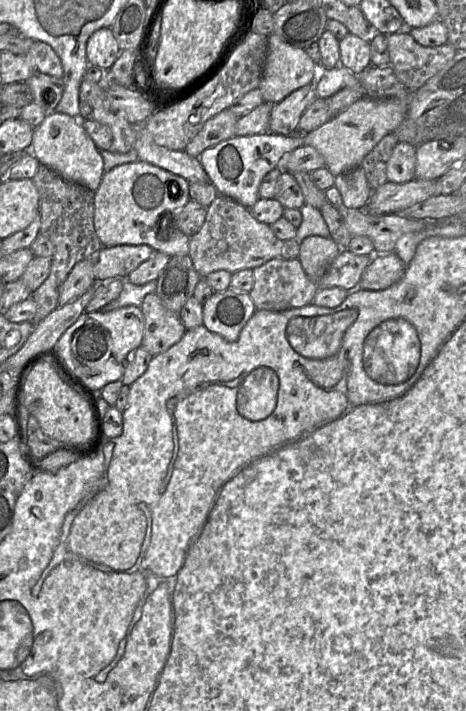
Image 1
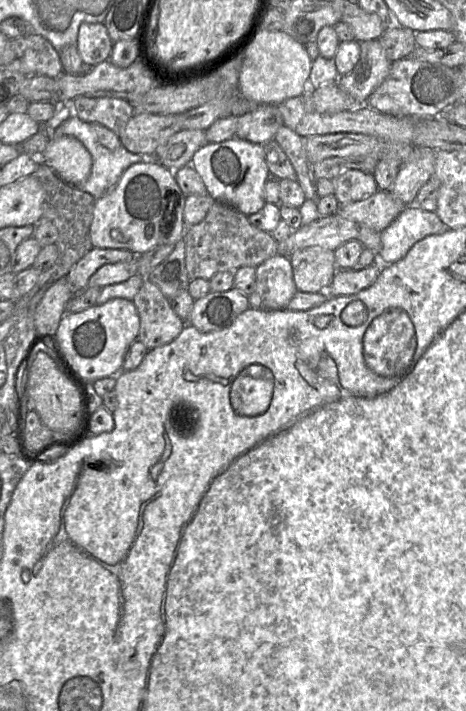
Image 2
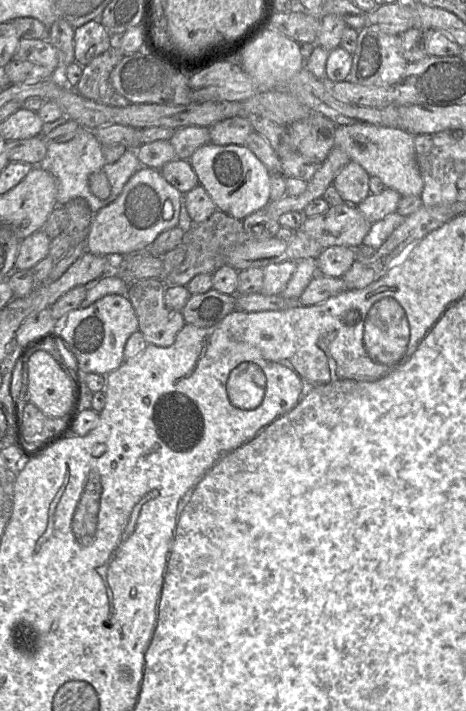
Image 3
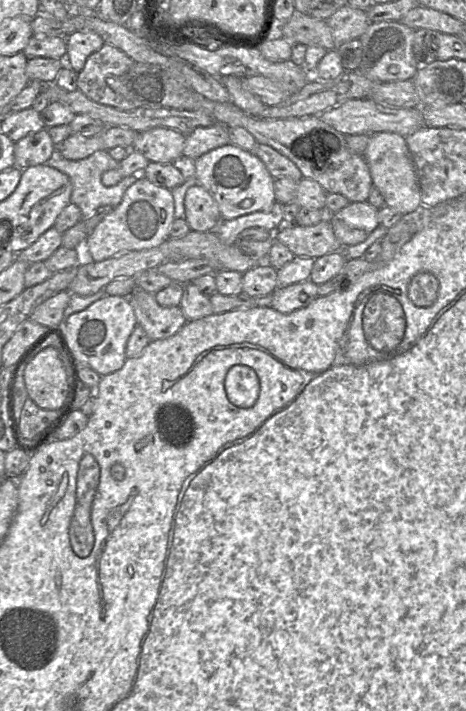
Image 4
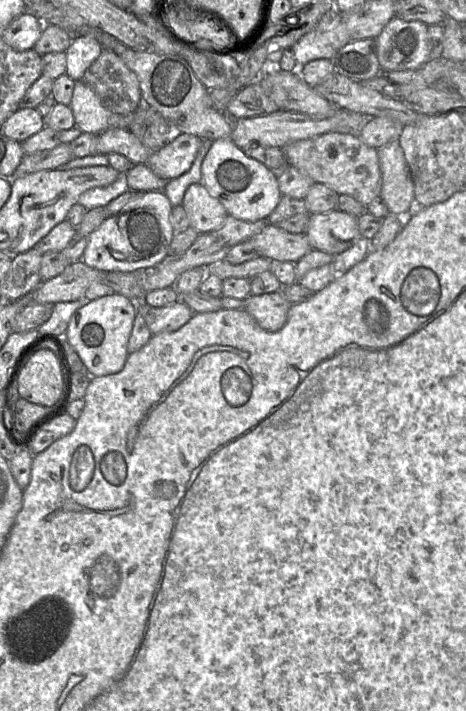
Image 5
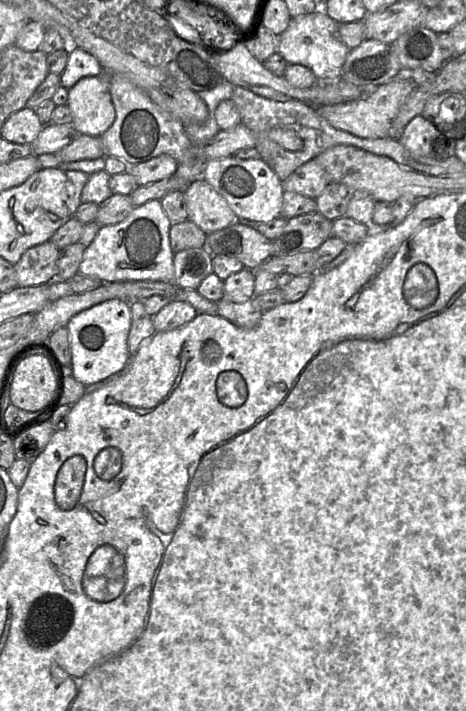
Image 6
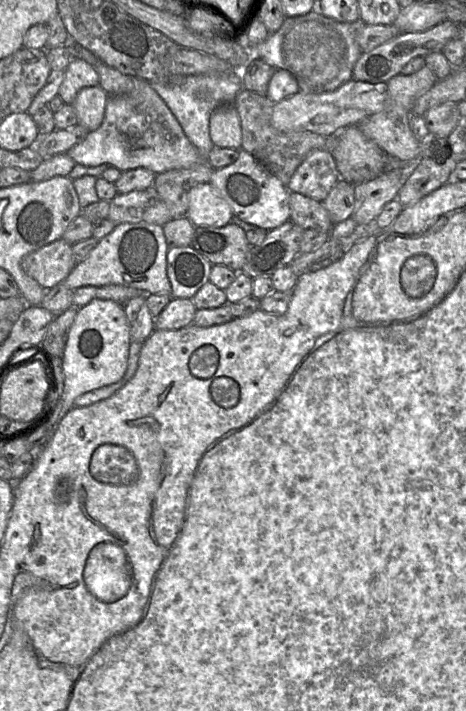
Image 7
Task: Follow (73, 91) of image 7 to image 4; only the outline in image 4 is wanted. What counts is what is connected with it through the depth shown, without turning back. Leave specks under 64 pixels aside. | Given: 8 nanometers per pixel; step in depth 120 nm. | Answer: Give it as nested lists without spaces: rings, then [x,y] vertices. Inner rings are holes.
[[[78,31],[67,37],[67,53],[65,63],[79,73],[85,66],[88,57],[99,51],[105,42],[93,31]]]

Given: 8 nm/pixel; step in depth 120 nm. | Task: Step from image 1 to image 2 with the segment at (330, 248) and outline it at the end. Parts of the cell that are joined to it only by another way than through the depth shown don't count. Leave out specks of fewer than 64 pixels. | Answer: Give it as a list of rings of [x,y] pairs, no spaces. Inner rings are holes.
[[[313,246],[300,249],[290,256],[293,279],[300,292],[328,291],[337,272],[333,250]]]

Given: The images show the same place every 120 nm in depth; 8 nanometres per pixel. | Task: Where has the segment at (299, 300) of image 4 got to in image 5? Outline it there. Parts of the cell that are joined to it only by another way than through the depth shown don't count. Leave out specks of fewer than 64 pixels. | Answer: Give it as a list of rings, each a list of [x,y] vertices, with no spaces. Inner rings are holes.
[[[281,290],[249,295],[245,299],[245,310],[253,316],[261,328],[269,331],[277,331],[284,326],[291,305]]]

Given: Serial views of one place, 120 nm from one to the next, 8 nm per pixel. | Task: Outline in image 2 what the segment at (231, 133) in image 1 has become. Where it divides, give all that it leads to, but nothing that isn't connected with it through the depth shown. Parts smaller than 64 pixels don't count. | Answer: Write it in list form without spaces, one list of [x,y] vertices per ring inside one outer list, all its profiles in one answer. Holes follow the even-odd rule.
[[[181,130],[159,146],[151,159],[175,171],[191,164],[193,155],[206,143],[205,130]]]

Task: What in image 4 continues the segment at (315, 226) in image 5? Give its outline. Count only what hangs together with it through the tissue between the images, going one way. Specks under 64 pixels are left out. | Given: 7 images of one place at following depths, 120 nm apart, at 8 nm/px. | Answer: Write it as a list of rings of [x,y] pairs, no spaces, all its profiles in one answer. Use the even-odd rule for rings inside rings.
[[[368,201],[350,203],[328,218],[343,247],[361,243],[379,226],[378,209]]]

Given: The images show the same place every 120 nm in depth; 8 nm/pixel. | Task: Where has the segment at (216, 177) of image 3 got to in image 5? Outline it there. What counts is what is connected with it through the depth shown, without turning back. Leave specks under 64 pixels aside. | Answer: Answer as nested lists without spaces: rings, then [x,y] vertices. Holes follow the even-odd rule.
[[[230,137],[212,142],[201,166],[201,183],[225,207],[229,216],[255,222],[266,219],[277,207],[281,192],[277,176],[262,162],[247,156]]]

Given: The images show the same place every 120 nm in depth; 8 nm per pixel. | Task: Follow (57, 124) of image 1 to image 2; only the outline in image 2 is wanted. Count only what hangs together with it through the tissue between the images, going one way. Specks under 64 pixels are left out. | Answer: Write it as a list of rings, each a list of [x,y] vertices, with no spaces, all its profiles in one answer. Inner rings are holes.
[[[72,136],[52,137],[38,158],[69,184],[83,183],[91,173],[90,152]]]

